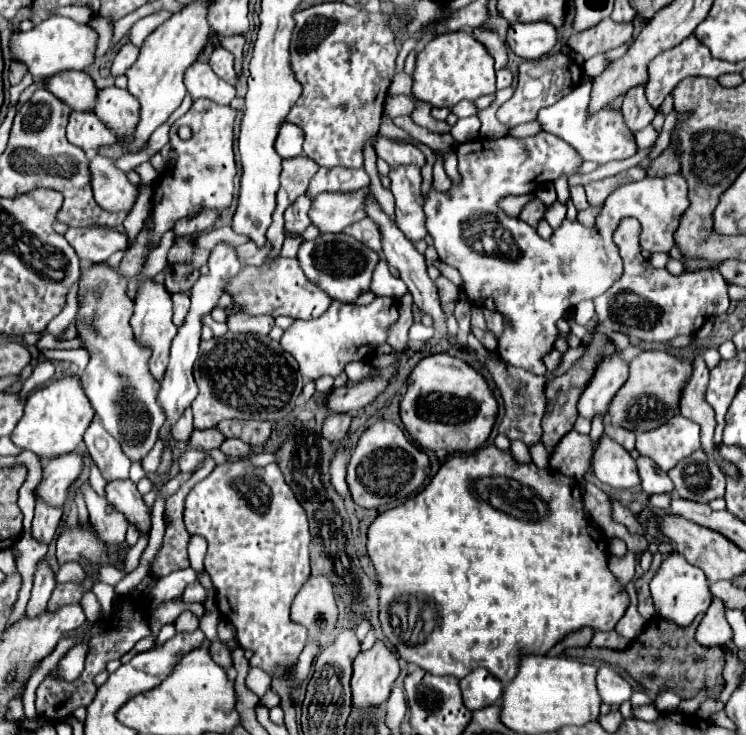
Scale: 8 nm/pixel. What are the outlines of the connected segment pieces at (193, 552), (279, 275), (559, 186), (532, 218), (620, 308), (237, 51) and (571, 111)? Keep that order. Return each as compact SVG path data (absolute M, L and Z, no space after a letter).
M190 536L188 542L188 558L190 558L190 566L198 572L204 570L204 554L206 554L206 540L204 536Z
M276 258L274 264L268 268L266 264L260 268L246 266L240 270L236 278L232 278L232 282L228 284L228 292L234 294L236 302L244 306L244 312L270 314L274 318L284 314L290 318L312 320L318 318L322 312L326 312L328 306L332 304L332 298L326 292L322 292L316 284L306 280L296 258Z
M558 178L558 180L554 182L554 186L556 186L558 202L566 206L566 202L568 202L568 198L570 198L570 188L568 188L568 182L566 182L566 178Z
M532 200L532 202L528 202L524 208L522 208L522 212L520 212L520 220L524 220L526 224L530 224L532 228L536 228L536 222L540 222L542 218L544 218L544 212L546 212L546 204L544 202L540 202L540 200Z
M624 218L614 234L614 242L620 248L620 258L624 262L624 274L610 290L594 298L598 322L604 328L646 342L666 342L676 336L696 334L710 316L720 316L728 310L728 284L720 272L700 270L672 276L666 268L654 268L640 254L638 234L640 224L634 218Z
M220 36L220 44L234 54L234 64L236 64L236 78L242 74L242 52L244 52L244 36L228 36L228 38L222 38Z
M592 80L584 81L564 96L562 100L558 100L554 106L542 108L540 116L536 116L542 130L550 132L562 140L568 140L568 144L572 144L584 160L594 160L598 164L606 164L610 160L624 160L624 158L634 156L636 142L634 142L632 132L624 124L620 112L612 112L610 108L606 108L598 114L588 115L587 108L591 90Z

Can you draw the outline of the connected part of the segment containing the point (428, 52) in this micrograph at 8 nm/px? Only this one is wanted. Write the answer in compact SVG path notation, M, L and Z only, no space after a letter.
M448 32L432 38L416 56L412 94L436 108L452 108L460 100L476 100L496 92L494 60L486 48L468 32Z

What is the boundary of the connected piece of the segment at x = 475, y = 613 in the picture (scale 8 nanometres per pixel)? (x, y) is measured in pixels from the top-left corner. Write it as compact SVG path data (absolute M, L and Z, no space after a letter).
M494 444L448 458L422 492L396 508L378 514L368 528L368 556L376 568L376 576L380 582L378 598L384 636L392 642L400 658L440 676L450 674L456 678L464 678L468 676L468 672L484 666L492 676L496 676L504 684L510 684L518 672L522 656L546 654L568 632L584 626L590 626L594 630L612 630L628 608L626 590L620 590L618 580L608 570L608 550L602 546L602 532L592 526L584 514L580 484L556 470L538 468L534 462L520 464L514 460L510 450L500 450Z

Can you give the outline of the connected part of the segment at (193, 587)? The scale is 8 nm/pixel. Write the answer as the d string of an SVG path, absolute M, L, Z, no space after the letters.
M196 582L196 584L190 584L190 586L184 590L182 598L184 598L184 602L204 602L204 600L206 600L206 590L202 588L200 582Z

